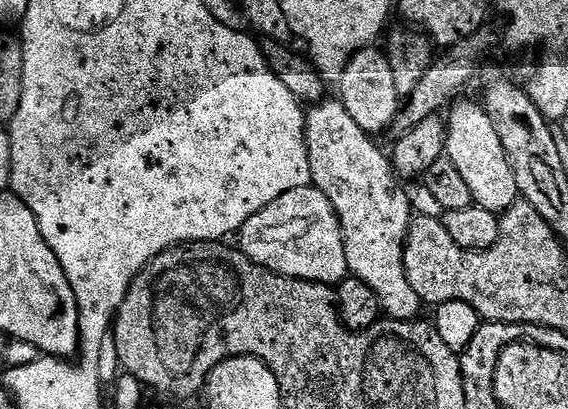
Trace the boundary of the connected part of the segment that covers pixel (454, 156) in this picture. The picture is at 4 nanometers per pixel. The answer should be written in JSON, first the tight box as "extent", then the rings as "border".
{"extent":[445,102,519,213],"border":[[[454,102],[447,111],[445,155],[455,165],[455,169],[459,169],[463,181],[467,181],[467,189],[471,189],[476,206],[504,213],[512,203],[518,202],[519,192],[515,173],[503,149],[503,141],[499,141],[499,133],[495,133],[495,125],[480,102],[459,102]]]}

